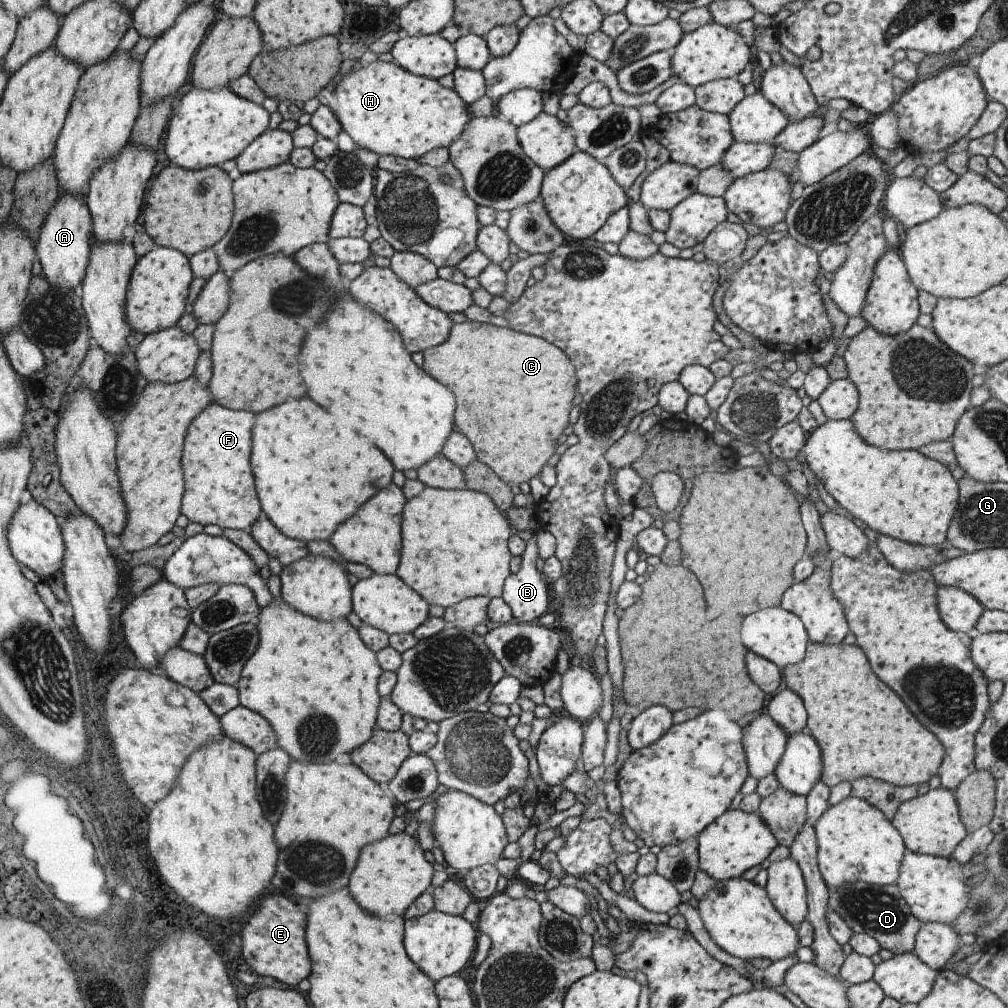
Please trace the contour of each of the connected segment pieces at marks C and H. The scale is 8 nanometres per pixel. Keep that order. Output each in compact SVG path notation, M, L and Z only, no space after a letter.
M467 321L462 323L453 323L448 338L434 348L426 349L423 353L423 369L444 386L452 388L456 398L455 408L455 429L460 431L472 443L477 459L487 464L506 484L521 485L528 483L534 477L538 477L540 471L546 466L548 460L556 452L558 446L558 437L568 426L568 416L572 410L574 396L576 396L577 376L575 373L575 364L566 356L566 353L555 344L544 340L543 338L529 335L520 331L512 330L510 327L504 328L491 323L481 323L478 321Z
M377 59L358 70L346 74L338 82L335 90L338 108L334 110L343 131L357 144L379 155L392 154L417 160L434 148L449 146L466 128L470 120L468 105L454 89L446 88L437 79L418 76L405 71L394 61L385 62Z

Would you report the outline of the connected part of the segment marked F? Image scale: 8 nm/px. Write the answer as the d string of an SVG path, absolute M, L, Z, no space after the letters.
M210 403L200 413L200 420L192 424L192 432L187 432L181 454L181 467L186 480L186 492L182 500L182 514L190 522L202 525L218 524L223 529L242 529L249 531L262 512L262 501L259 499L258 489L251 463L252 427L254 414L244 410L228 410L224 405Z

